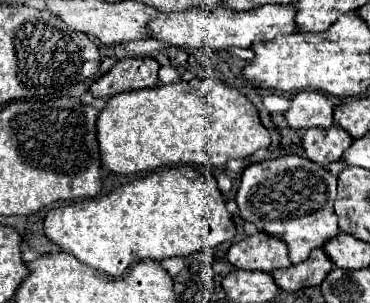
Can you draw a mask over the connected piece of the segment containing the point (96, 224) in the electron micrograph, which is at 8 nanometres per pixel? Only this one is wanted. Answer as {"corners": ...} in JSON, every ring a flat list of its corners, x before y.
{"corners":[[172,166,166,170,152,172,140,180,132,180,106,196,52,208,44,218,44,234,50,242,78,258,82,264,108,276,122,276,130,264,144,258,162,260,170,256,188,256,192,252,214,248,220,242,232,240,236,234,236,226,224,204,226,202,210,170,202,174,190,166]]}

